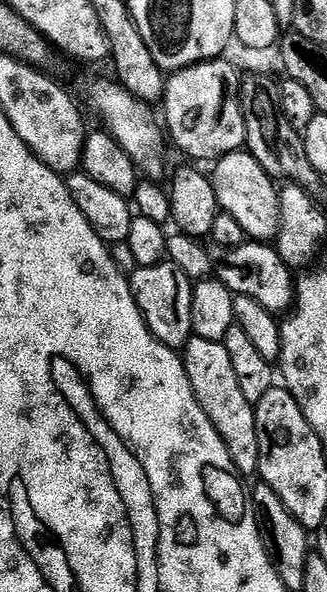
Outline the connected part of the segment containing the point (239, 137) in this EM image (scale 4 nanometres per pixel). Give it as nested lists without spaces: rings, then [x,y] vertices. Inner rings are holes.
[[[218,58],[215,60],[205,60],[201,64],[192,64],[190,68],[183,68],[180,72],[174,72],[165,81],[165,95],[163,97],[163,105],[165,104],[165,120],[163,116],[163,124],[167,129],[167,136],[170,141],[173,140],[190,156],[190,161],[201,162],[197,160],[209,160],[208,162],[216,162],[221,157],[231,154],[232,152],[240,152],[246,147],[245,142],[245,119],[243,118],[243,110],[241,109],[241,85],[242,77],[237,77],[237,72],[228,64],[228,59]]]

